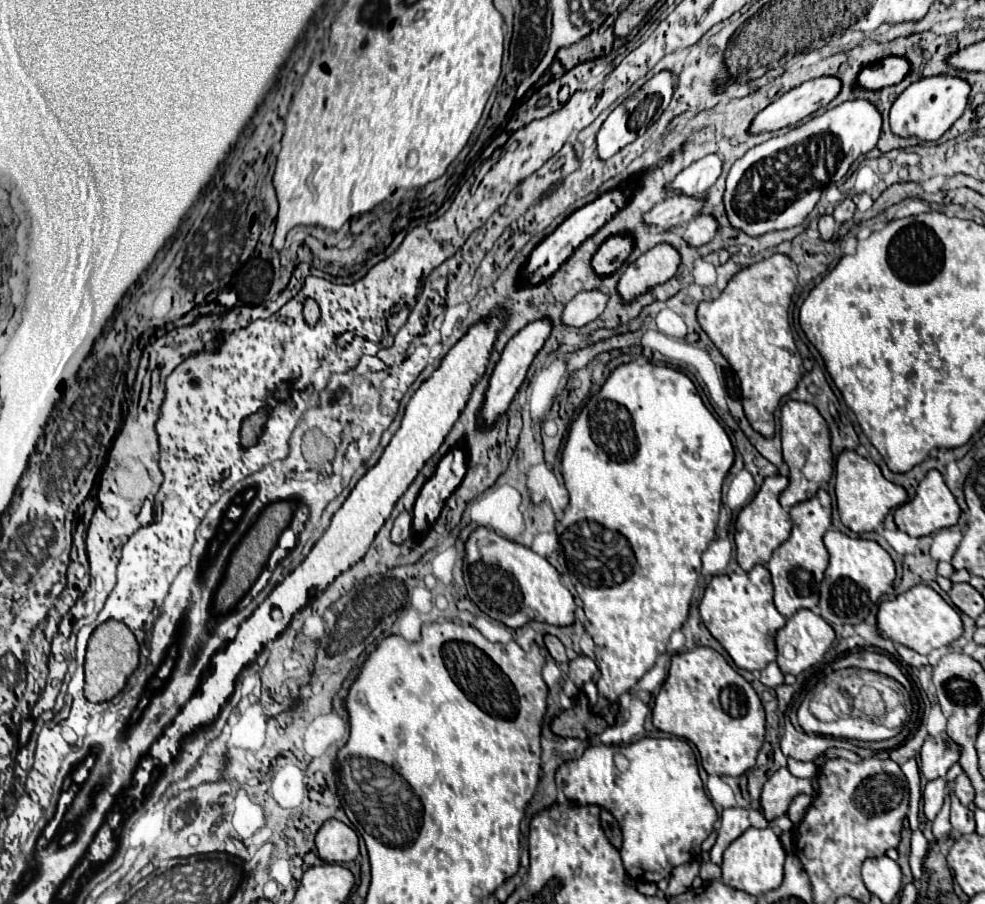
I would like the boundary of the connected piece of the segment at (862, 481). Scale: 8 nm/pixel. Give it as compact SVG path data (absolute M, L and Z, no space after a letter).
M842 451L835 461L835 493L838 501L838 513L842 523L854 531L854 533L864 533L864 531L874 531L886 517L886 513L906 501L906 491L900 485L894 485L882 477L880 467L866 459L860 457L856 451Z

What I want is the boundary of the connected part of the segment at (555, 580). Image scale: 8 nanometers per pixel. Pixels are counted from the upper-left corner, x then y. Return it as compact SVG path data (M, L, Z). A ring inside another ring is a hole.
M478 527L470 533L464 543L464 567L468 597L492 619L502 621L506 627L516 629L528 621L542 621L550 625L570 625L574 623L574 597L562 585L560 573L552 563L532 549L500 537L486 527Z

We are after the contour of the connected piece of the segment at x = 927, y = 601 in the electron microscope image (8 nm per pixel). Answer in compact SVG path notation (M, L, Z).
M916 585L902 595L880 603L878 607L878 633L890 641L906 645L920 655L928 655L932 649L950 645L962 635L962 621L956 609L952 609L932 587Z

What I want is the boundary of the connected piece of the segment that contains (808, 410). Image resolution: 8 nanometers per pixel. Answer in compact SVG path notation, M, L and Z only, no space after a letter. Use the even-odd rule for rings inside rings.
M788 401L782 407L782 453L784 461L790 467L790 485L780 493L780 505L790 509L792 505L812 499L822 483L826 483L832 475L832 451L830 451L830 433L828 425L818 413L818 409L810 403Z

